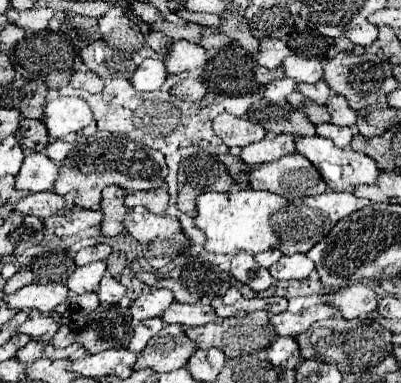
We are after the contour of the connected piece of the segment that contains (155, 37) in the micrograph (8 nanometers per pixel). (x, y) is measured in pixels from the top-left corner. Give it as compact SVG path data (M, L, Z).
M148 32L148 34L144 36L144 40L146 40L146 46L150 46L152 50L156 50L158 54L160 54L160 50L166 54L166 52L168 52L168 44L172 42L172 40L166 38L162 32Z

